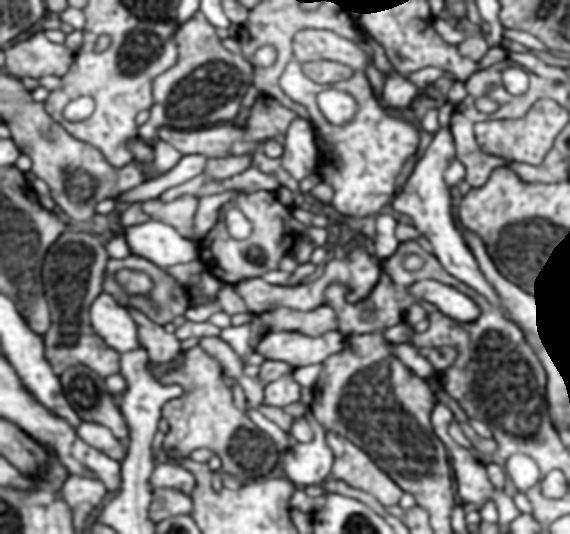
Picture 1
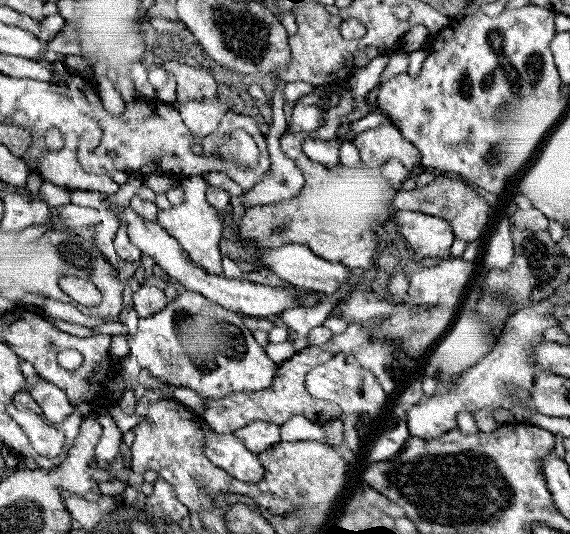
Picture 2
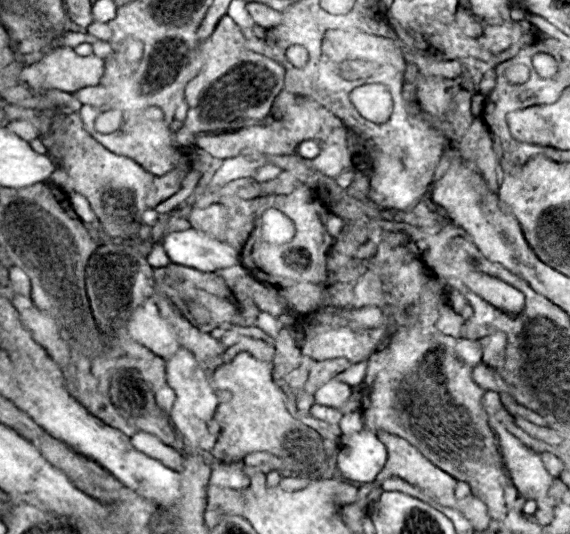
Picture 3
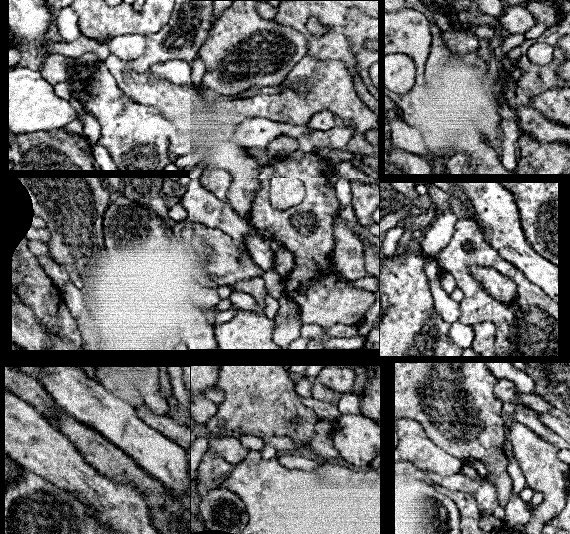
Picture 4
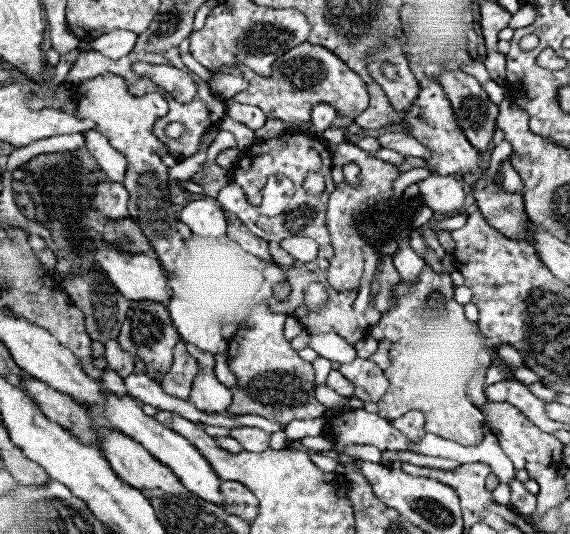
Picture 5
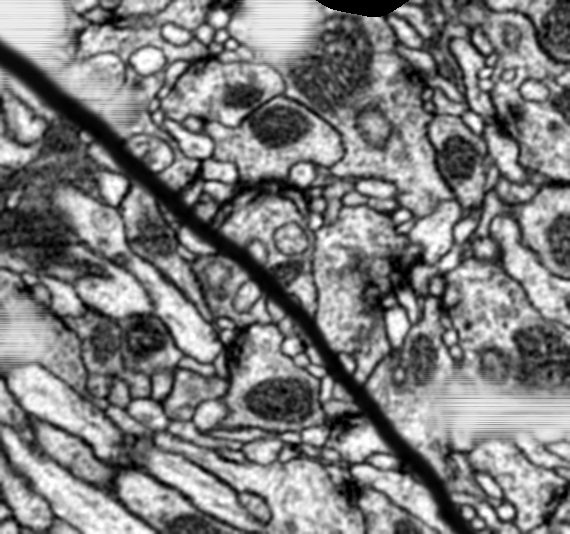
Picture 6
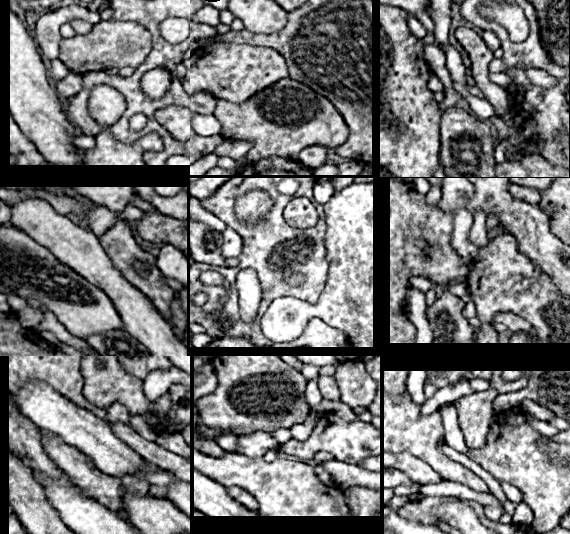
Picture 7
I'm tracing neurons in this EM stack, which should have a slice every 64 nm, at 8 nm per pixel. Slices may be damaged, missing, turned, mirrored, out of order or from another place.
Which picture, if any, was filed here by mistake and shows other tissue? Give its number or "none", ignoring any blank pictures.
2

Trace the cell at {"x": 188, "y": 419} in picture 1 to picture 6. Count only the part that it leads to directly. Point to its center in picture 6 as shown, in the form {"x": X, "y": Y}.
{"x": 256, "y": 361}

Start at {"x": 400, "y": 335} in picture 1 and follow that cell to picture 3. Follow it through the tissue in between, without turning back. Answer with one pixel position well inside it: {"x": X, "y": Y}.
{"x": 449, "y": 322}

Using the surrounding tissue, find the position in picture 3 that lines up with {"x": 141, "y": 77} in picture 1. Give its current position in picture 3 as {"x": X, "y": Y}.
{"x": 172, "y": 85}

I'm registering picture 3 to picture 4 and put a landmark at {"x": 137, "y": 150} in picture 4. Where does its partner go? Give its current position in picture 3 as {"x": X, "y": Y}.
{"x": 115, "y": 199}

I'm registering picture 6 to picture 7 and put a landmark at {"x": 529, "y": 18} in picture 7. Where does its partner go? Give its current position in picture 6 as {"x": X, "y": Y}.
{"x": 524, "y": 26}

